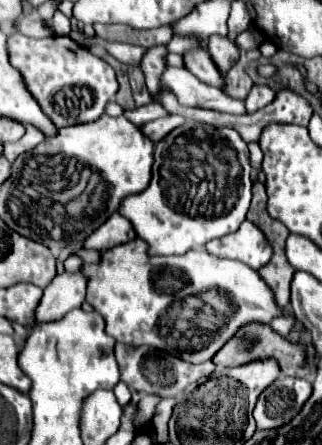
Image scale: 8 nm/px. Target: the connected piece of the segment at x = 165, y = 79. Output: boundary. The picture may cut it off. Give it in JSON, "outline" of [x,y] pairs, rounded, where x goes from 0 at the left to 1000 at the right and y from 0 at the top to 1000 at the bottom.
{"outline":[[[519,148],[519,157],[500,171],[500,189],[519,193],[568,238],[593,243],[637,243],[637,247],[674,247],[699,256],[761,256],[761,229],[730,225],[705,216],[693,202],[649,193],[587,166],[575,153],[537,153]]]}

